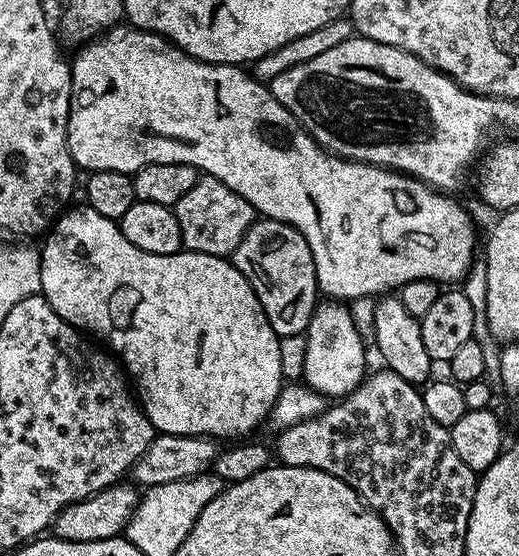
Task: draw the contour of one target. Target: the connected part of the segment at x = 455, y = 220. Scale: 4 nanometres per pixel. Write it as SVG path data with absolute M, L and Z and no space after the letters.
M115 25L109 31L103 31L96 39L90 40L81 48L82 51L70 63L70 116L68 117L68 137L66 144L75 164L83 167L83 172L124 171L133 173L153 163L183 163L198 168L203 176L224 181L228 189L240 193L247 199L259 216L275 219L292 225L308 241L316 265L318 289L323 296L334 301L353 301L365 295L378 297L383 293L397 292L408 281L430 279L439 285L454 285L465 280L471 267L476 262L474 256L474 223L470 215L449 194L404 175L401 171L391 171L388 167L374 167L370 163L357 163L351 159L341 159L331 151L326 151L310 136L298 119L271 93L269 86L254 78L249 70L232 63L205 63L181 51L170 42L169 38L154 31L144 31L141 26L122 27Z

